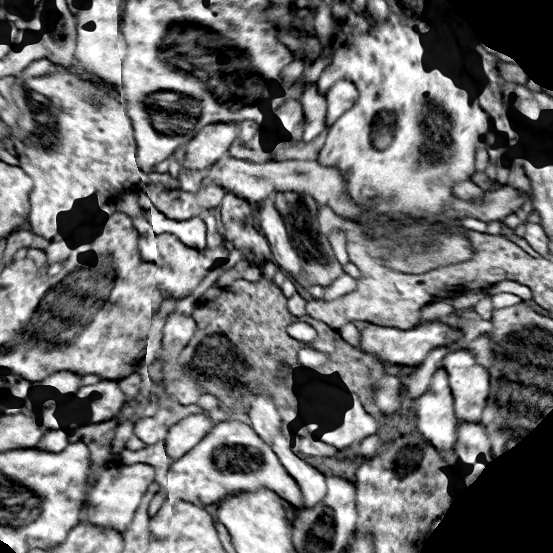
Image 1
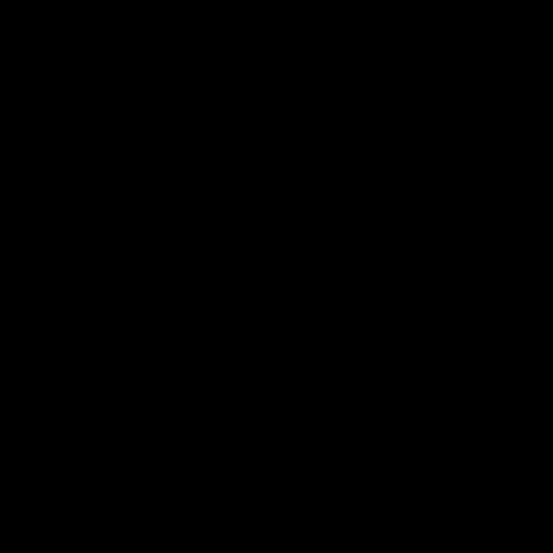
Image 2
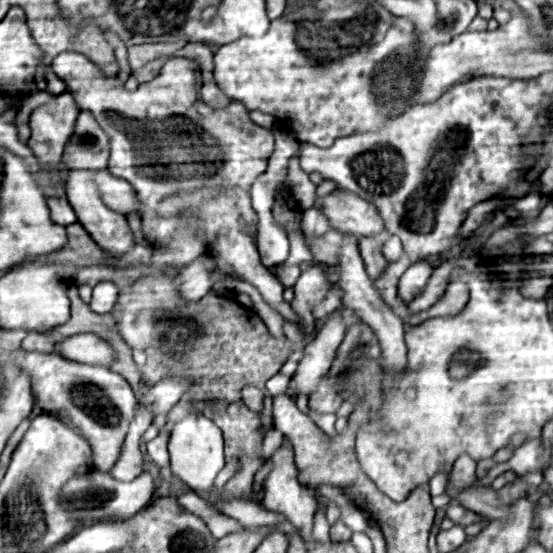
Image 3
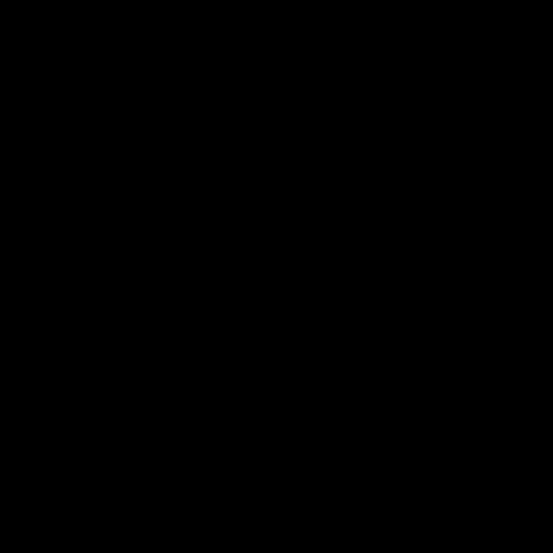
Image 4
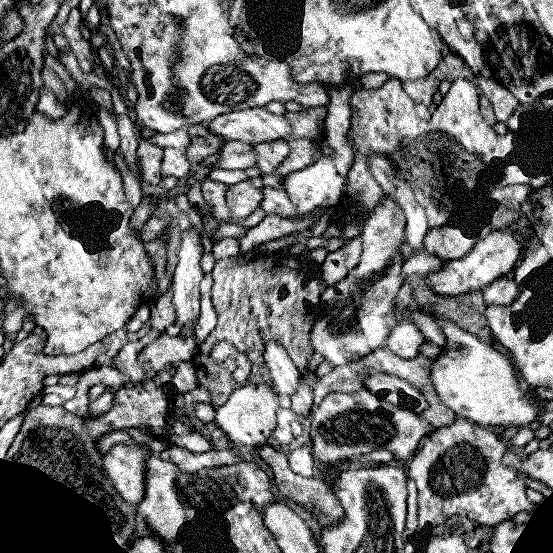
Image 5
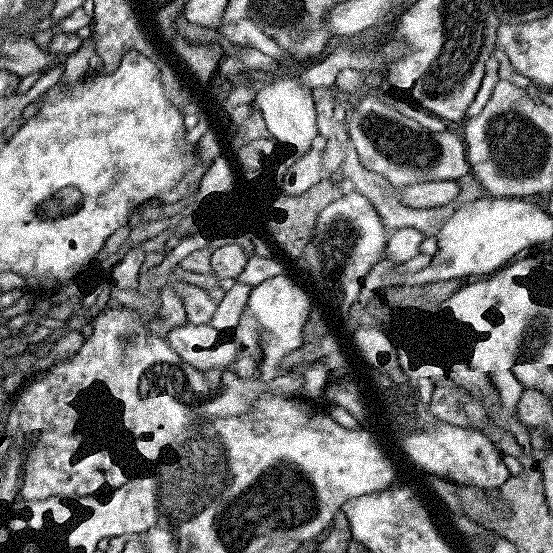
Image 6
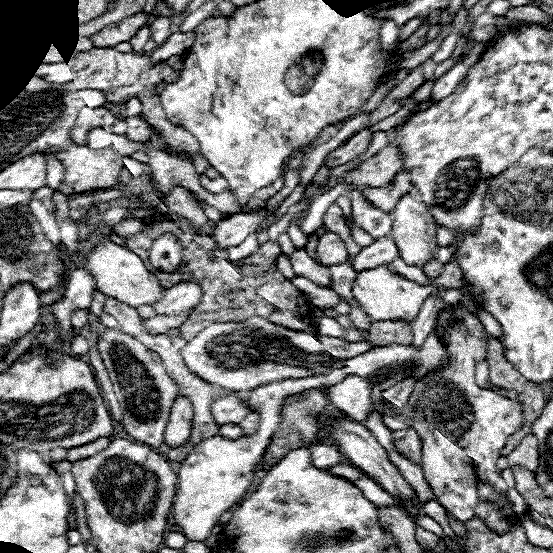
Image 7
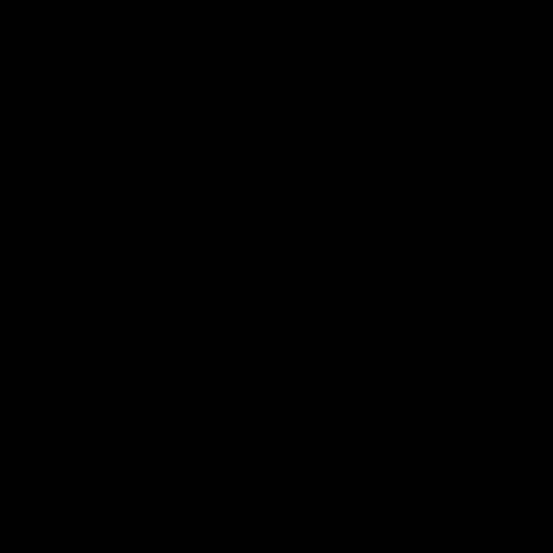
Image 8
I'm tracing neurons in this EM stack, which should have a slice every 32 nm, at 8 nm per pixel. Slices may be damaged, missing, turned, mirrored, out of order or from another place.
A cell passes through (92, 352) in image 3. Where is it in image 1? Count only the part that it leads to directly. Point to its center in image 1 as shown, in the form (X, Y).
(184, 434)

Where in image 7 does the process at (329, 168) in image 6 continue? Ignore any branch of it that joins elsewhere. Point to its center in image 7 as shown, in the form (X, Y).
(162, 325)

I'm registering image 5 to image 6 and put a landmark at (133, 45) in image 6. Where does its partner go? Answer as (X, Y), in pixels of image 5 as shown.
(46, 359)

